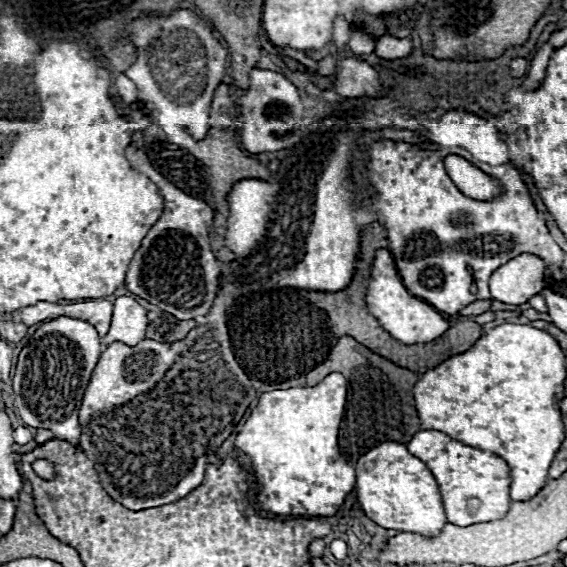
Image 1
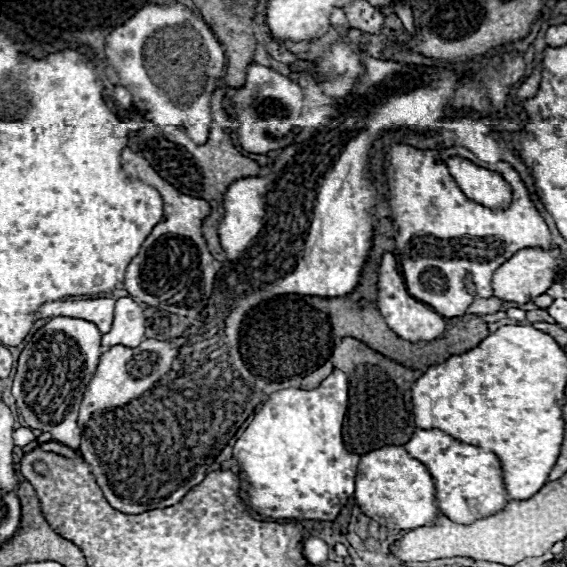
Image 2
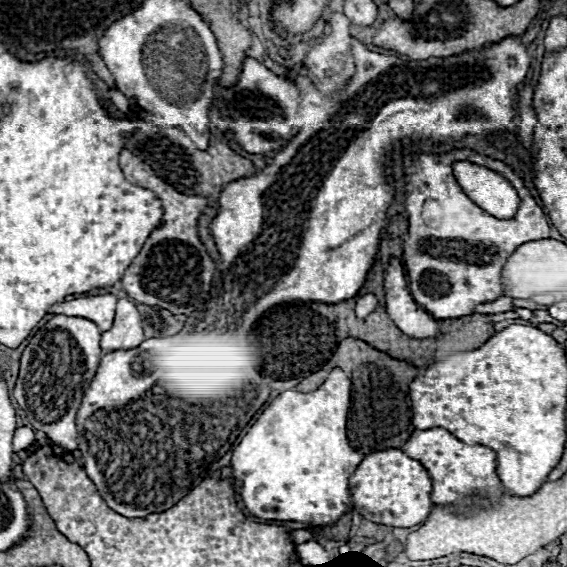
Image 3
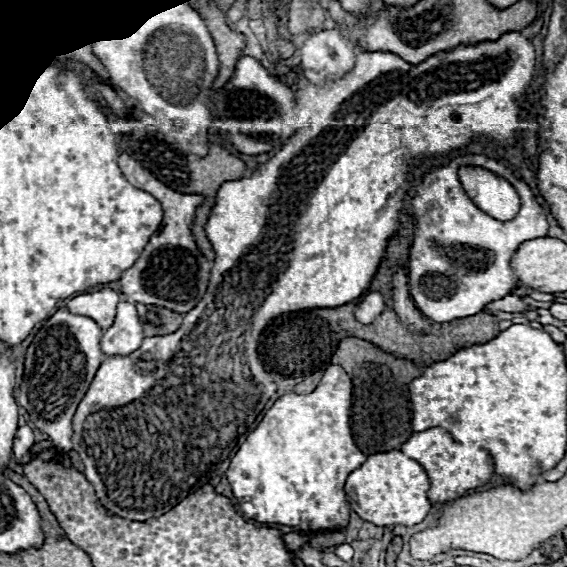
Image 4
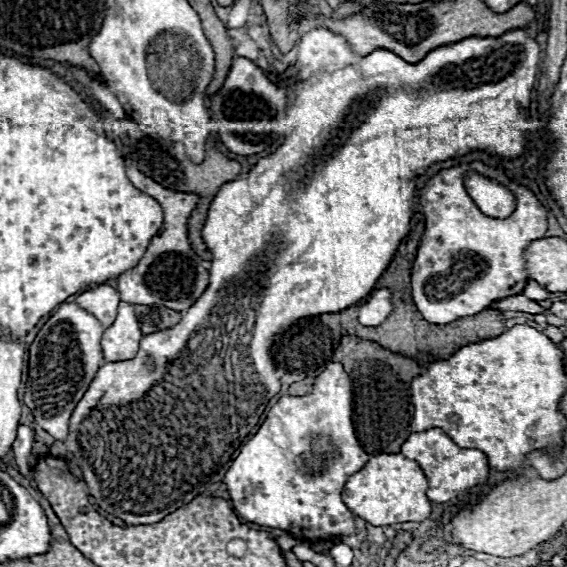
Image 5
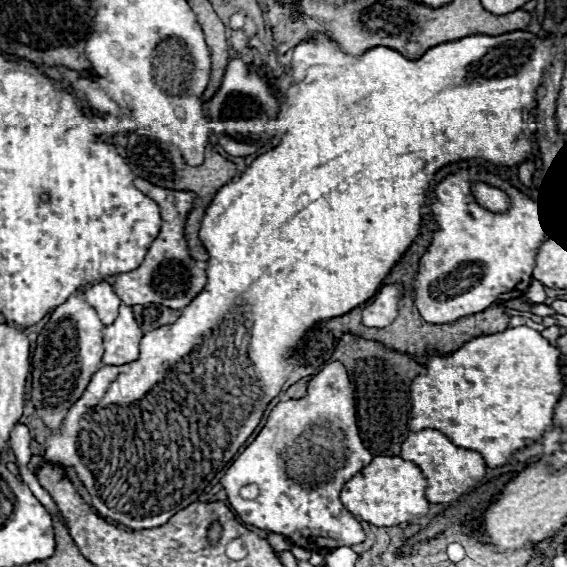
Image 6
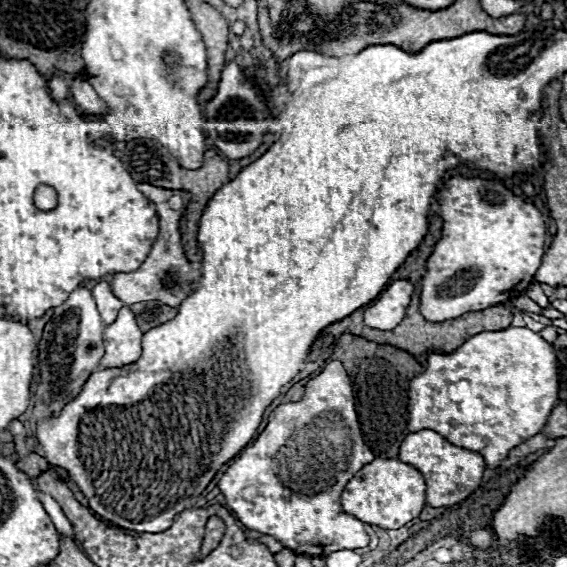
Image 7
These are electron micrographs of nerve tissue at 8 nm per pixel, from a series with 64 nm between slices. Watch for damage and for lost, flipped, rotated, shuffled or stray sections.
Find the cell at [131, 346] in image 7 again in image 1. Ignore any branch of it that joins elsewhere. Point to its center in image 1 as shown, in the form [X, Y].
[130, 320]

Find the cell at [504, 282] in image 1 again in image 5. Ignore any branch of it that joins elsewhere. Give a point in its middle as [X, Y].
[558, 266]

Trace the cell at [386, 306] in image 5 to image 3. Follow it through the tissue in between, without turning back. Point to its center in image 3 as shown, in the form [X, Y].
[366, 306]

